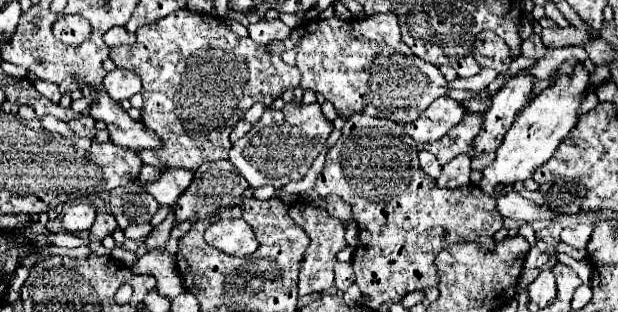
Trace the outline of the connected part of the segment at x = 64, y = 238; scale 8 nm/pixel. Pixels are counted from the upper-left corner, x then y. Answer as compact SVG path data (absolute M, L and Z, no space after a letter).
M49 233L46 237L51 244L59 247L73 248L82 244L86 246L90 244L90 240L88 238L81 239L76 235L68 233Z

